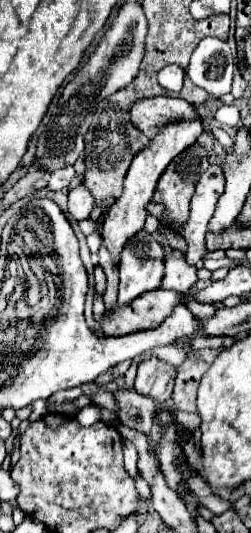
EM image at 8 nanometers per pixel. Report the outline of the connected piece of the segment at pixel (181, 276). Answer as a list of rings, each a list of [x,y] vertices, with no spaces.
[[[167,249],[167,265],[163,277],[163,289],[187,293],[197,283],[197,269],[185,261],[185,255],[175,249]]]

